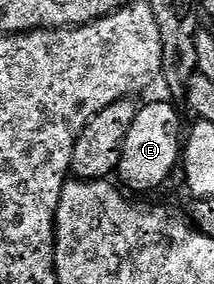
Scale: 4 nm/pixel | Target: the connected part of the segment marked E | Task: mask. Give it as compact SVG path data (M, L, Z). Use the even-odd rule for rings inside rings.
M149 103L142 106L135 117L135 125L131 125L131 133L127 133L125 147L121 150L121 164L118 165L116 174L121 175L120 182L126 188L133 191L153 191L156 187L161 187L169 179L169 174L173 170L178 170L179 160L183 155L183 127L181 131L181 119L177 116L177 111L169 103Z

